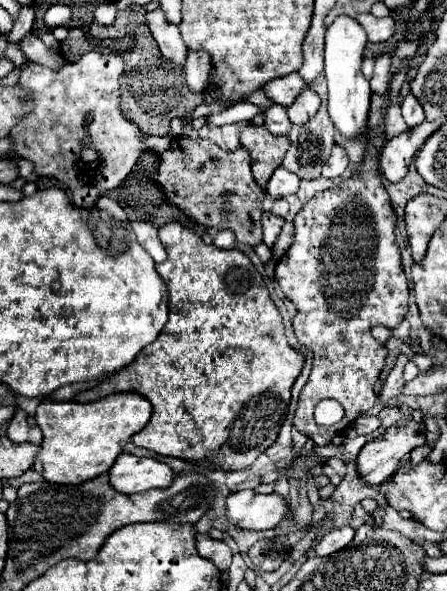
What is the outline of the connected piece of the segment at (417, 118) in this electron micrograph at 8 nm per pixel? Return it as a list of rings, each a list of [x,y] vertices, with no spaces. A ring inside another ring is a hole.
[[[408,95],[402,103],[402,117],[404,121],[410,125],[410,127],[416,127],[424,121],[424,111],[422,111],[422,105],[416,101],[414,95]]]

